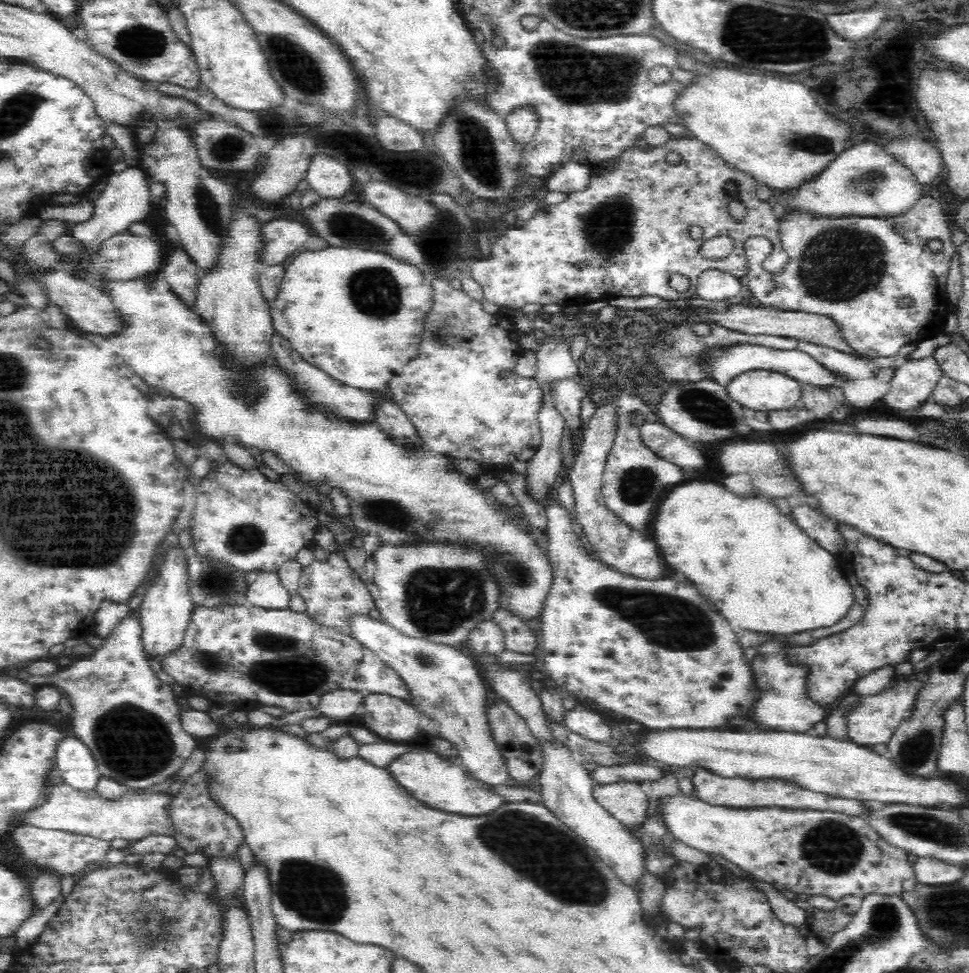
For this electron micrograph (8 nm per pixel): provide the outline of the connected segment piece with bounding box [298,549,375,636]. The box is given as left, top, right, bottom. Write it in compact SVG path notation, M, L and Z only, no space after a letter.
M332 549L332 556L328 562L315 560L308 568L303 568L300 574L300 586L298 594L308 604L307 612L310 612L312 620L328 628L338 629L340 632L352 636L349 620L355 614L369 615L375 607L374 599L366 584L348 564L345 554L340 550Z

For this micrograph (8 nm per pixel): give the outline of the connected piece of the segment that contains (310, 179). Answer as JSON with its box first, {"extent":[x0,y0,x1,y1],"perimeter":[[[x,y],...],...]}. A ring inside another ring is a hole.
{"extent":[305,148,355,198],"perimeter":[[[324,148],[312,158],[307,171],[305,180],[307,180],[309,188],[318,192],[322,197],[340,198],[354,184],[352,177],[355,174],[350,174],[348,166],[344,166],[338,160],[329,157],[324,152]]]}

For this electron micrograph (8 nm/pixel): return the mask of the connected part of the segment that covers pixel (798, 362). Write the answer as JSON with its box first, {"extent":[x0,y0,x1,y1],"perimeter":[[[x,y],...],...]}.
{"extent":[708,345,850,388],"perimeter":[[[734,345],[732,348],[712,349],[708,354],[708,364],[711,364],[712,380],[726,388],[736,376],[752,370],[768,370],[787,375],[798,380],[801,384],[812,384],[819,388],[830,388],[840,386],[843,382],[850,381],[847,376],[836,375],[836,372],[828,370],[824,364],[812,358],[810,354],[800,349],[778,350],[767,346],[758,345]]]}

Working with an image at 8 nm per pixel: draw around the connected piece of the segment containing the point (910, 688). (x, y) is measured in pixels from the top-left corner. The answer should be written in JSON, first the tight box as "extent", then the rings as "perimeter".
{"extent":[845,677,924,747],"perimeter":[[[911,677],[895,678],[886,685],[878,694],[860,697],[858,705],[852,707],[846,716],[846,728],[848,729],[845,739],[865,747],[873,747],[875,744],[887,744],[896,732],[900,722],[904,722],[913,707],[916,706],[916,696],[920,694],[924,682]]]}

